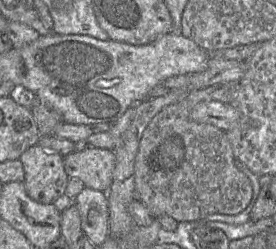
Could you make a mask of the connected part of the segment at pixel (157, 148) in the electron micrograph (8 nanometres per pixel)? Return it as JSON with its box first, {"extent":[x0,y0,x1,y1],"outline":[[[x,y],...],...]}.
{"extent":[135,82,253,222],"outline":[[[240,82],[218,83],[203,89],[192,91],[181,101],[163,108],[148,124],[142,135],[135,159],[135,187],[139,200],[145,205],[153,217],[156,218],[160,215],[168,215],[177,222],[190,222],[204,220],[212,214],[236,215],[242,212],[248,206],[253,194],[252,185],[249,178],[235,166],[236,158],[226,132],[211,124],[197,123],[190,117],[192,108],[201,102],[219,101],[222,103],[231,104],[237,96],[239,83]]]}

